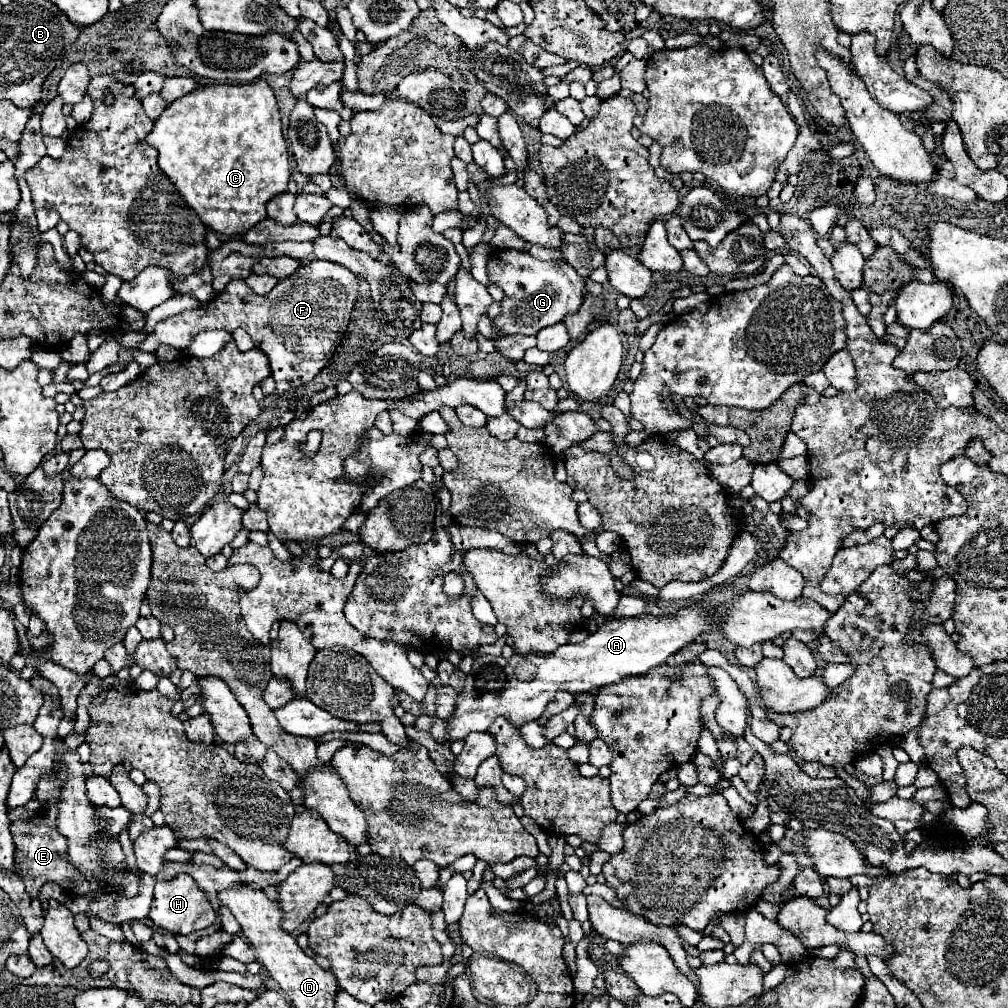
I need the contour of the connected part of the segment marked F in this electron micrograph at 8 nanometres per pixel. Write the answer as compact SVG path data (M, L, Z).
M328 260L308 262L298 270L298 274L280 280L268 296L258 296L256 292L252 292L252 288L248 288L244 280L232 280L226 290L208 304L208 308L186 310L178 316L160 320L156 324L156 330L142 342L138 342L138 346L120 346L116 364L128 364L132 360L132 352L154 354L160 344L184 350L190 344L192 336L202 330L222 328L232 332L240 326L252 336L256 348L260 348L268 356L272 378L276 380L276 390L286 392L310 382L332 358L346 332L356 294L358 276L342 264L332 264Z

